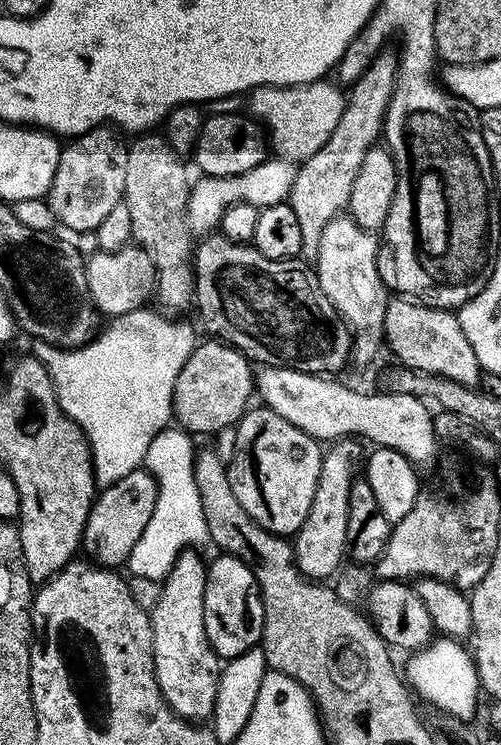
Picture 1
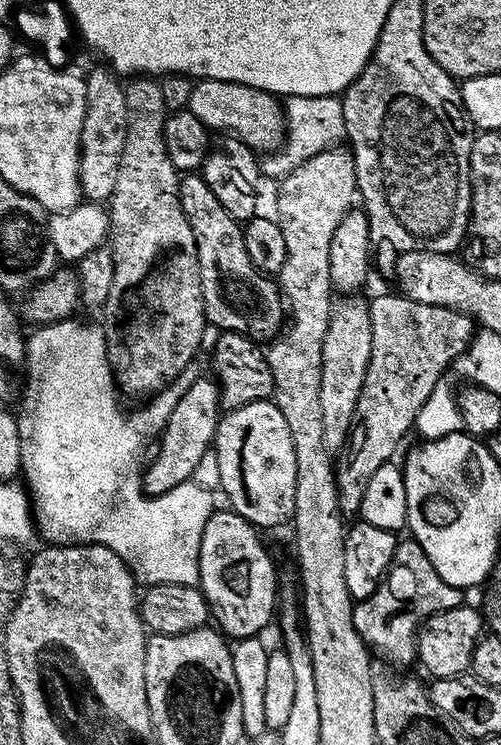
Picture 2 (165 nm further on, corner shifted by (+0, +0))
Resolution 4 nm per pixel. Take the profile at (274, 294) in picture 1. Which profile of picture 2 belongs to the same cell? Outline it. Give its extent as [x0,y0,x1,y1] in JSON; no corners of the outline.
[180,175,286,342]

